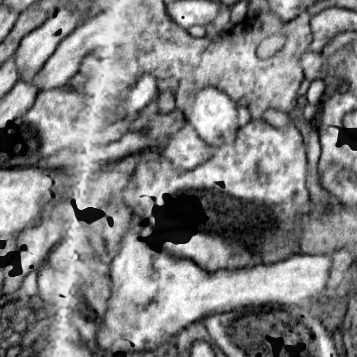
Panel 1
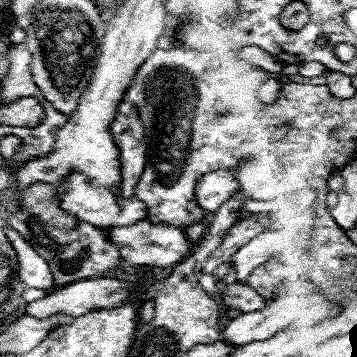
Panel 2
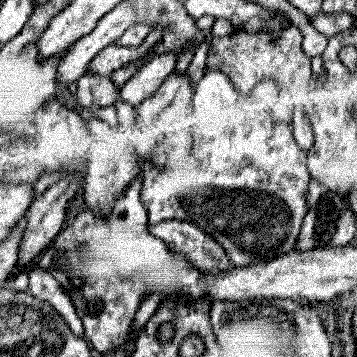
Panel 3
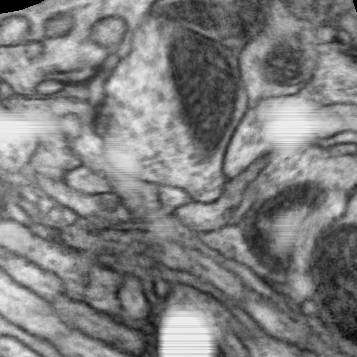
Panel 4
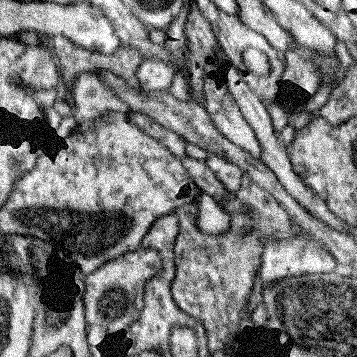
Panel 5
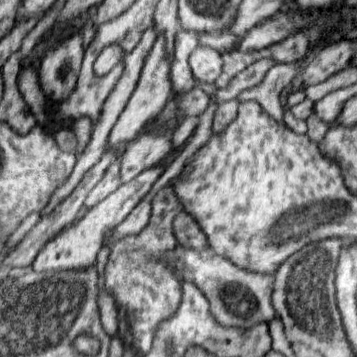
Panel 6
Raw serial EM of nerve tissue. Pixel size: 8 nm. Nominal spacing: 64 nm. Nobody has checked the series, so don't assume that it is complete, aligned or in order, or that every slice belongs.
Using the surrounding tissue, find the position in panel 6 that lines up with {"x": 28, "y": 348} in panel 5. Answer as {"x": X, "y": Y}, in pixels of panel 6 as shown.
{"x": 341, "y": 343}

